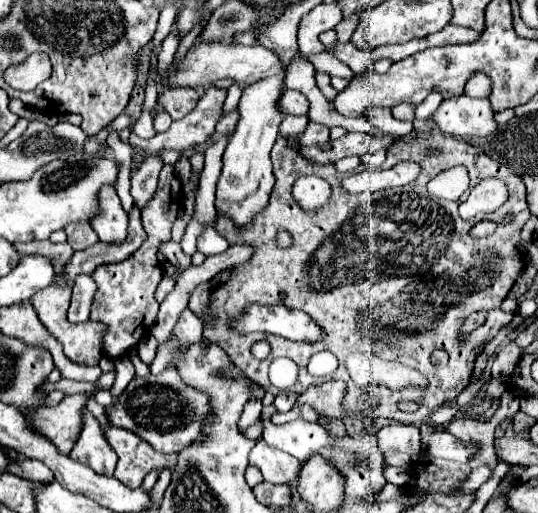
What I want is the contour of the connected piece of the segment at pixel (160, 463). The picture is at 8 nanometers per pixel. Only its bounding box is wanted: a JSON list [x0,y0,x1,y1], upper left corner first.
[104,426,178,488]

